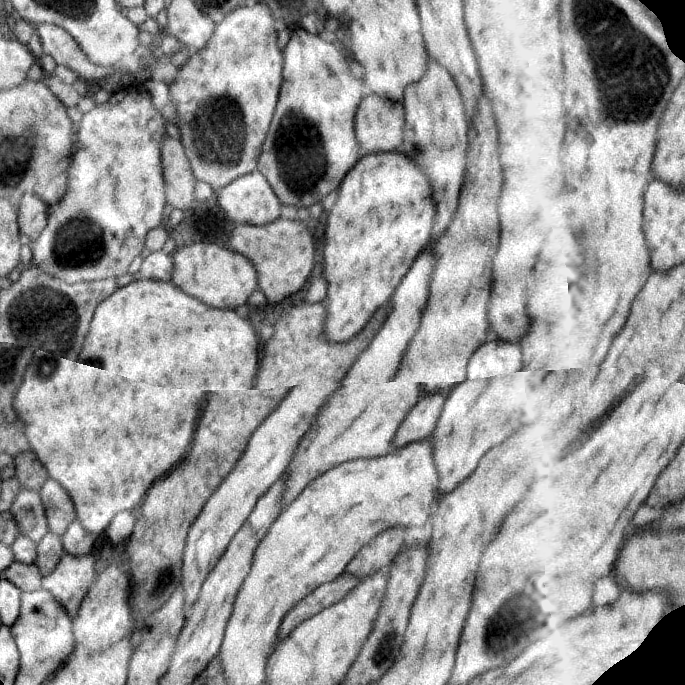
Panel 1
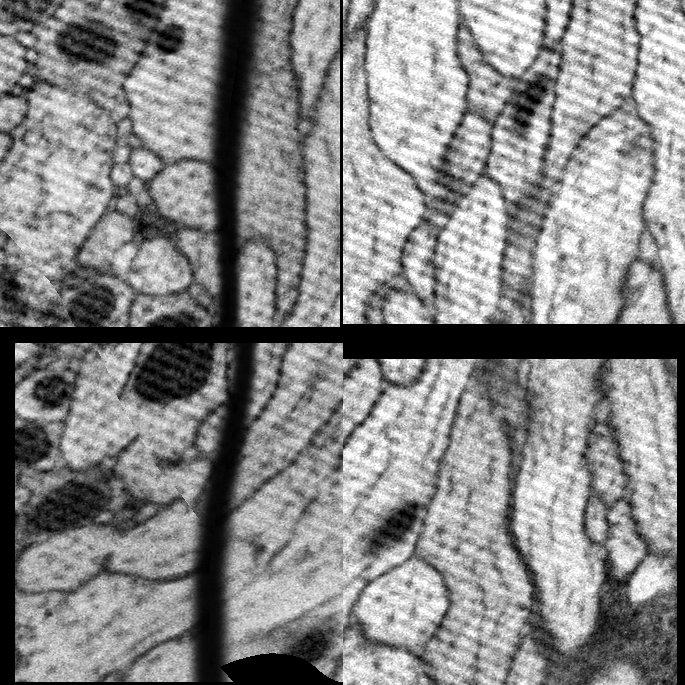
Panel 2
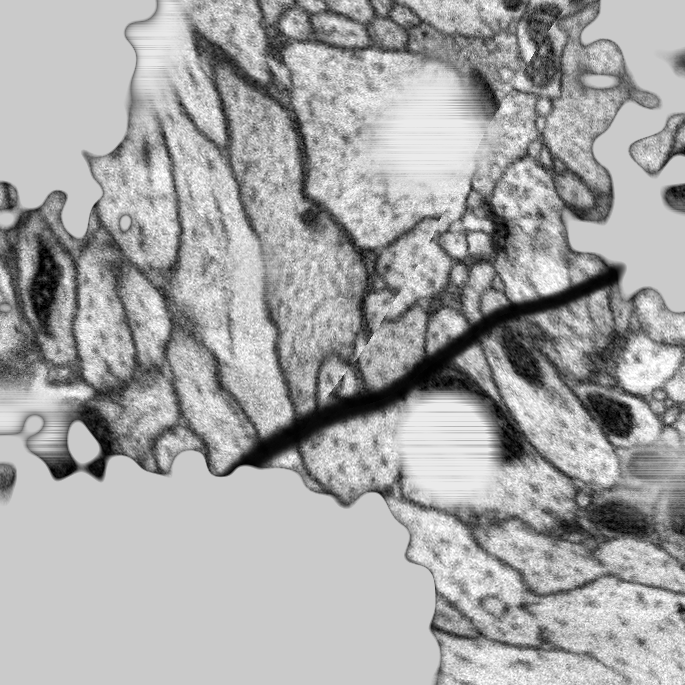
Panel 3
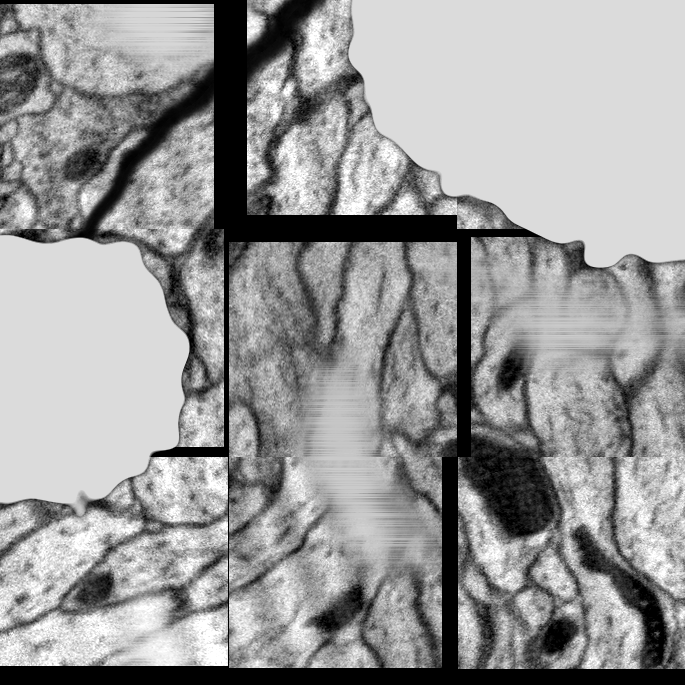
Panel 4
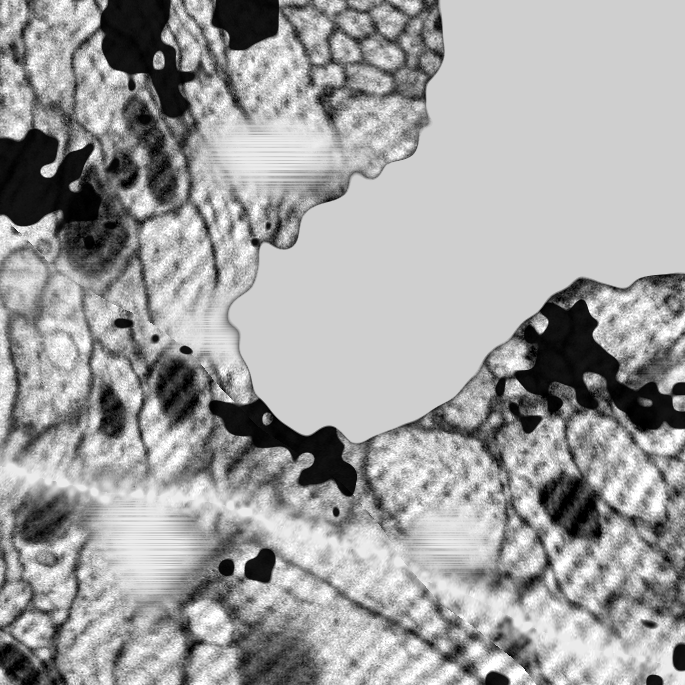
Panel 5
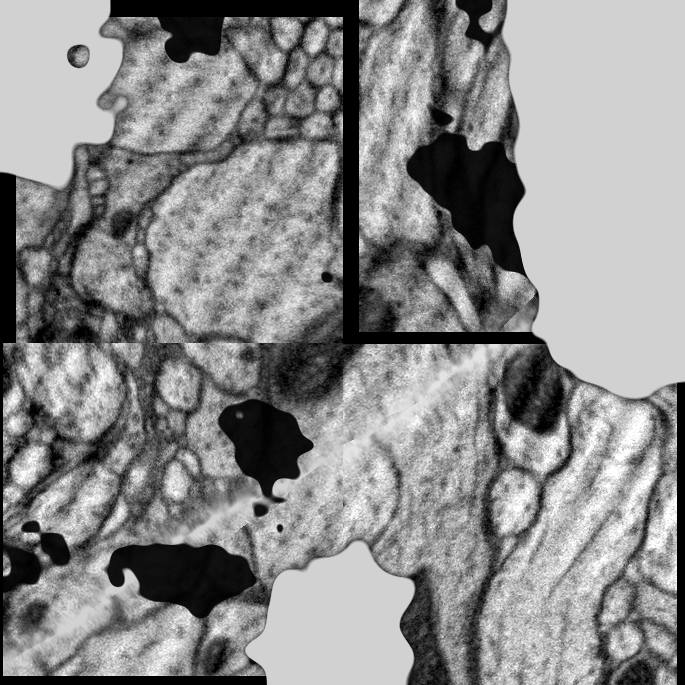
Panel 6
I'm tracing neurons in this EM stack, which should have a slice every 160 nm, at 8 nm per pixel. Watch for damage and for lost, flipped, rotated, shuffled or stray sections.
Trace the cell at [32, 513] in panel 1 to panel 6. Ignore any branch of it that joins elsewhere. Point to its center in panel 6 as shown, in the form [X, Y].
[300, 102]

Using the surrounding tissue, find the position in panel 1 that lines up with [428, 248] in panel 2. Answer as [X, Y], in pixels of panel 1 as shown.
[429, 421]

